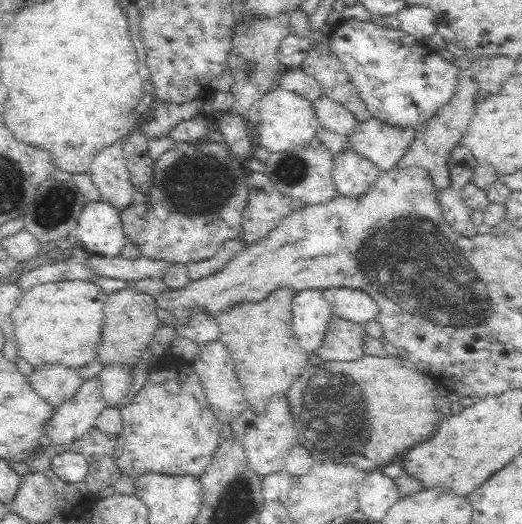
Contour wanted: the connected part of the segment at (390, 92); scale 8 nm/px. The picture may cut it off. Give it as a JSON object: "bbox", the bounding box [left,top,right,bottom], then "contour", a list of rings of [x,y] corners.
{"bbox":[327,17,464,128],"contour":[[[356,17],[334,19],[333,30],[328,40],[330,43],[327,43],[327,47],[330,48],[331,54],[342,64],[343,71],[356,87],[373,118],[396,126],[417,128],[431,116],[436,115],[436,111],[454,93],[456,77],[464,68],[460,64],[446,61],[439,53],[429,48],[426,42],[404,33],[398,26],[381,27],[370,20],[362,21]]]}

